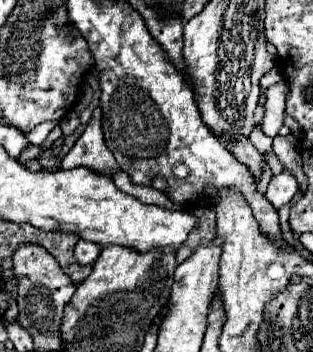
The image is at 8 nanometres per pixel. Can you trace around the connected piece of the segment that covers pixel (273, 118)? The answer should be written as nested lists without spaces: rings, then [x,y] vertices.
[[[280,81],[266,91],[266,115],[262,121],[262,131],[270,137],[278,135],[278,129],[284,125],[284,107],[286,107],[286,95],[288,95],[288,85],[286,81]]]

